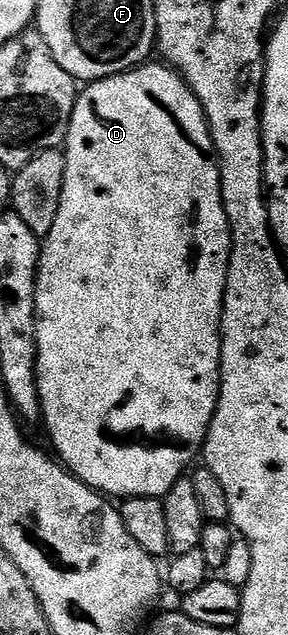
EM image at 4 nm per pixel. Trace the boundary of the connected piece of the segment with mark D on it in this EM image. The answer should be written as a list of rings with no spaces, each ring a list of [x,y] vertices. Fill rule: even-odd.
[[[144,64],[127,70],[124,74],[114,74],[108,78],[100,78],[97,82],[84,85],[78,91],[73,108],[73,116],[69,124],[65,153],[67,167],[65,168],[65,184],[61,192],[61,208],[57,208],[57,220],[53,220],[53,228],[49,228],[46,238],[42,239],[39,251],[39,267],[37,268],[37,296],[35,297],[35,323],[37,324],[37,368],[35,383],[39,393],[39,408],[41,423],[51,437],[50,449],[57,455],[58,461],[66,466],[75,477],[82,480],[89,488],[98,490],[104,496],[115,500],[125,498],[162,498],[177,484],[177,480],[188,473],[187,465],[194,458],[200,457],[203,443],[207,441],[207,430],[219,406],[219,373],[221,372],[221,348],[223,347],[223,297],[227,287],[227,265],[231,259],[231,225],[225,212],[223,193],[221,192],[221,172],[218,158],[215,157],[215,145],[211,139],[211,130],[207,127],[207,117],[203,105],[197,96],[187,86],[187,82],[179,75],[179,71],[171,69],[166,64],[151,66]]]

